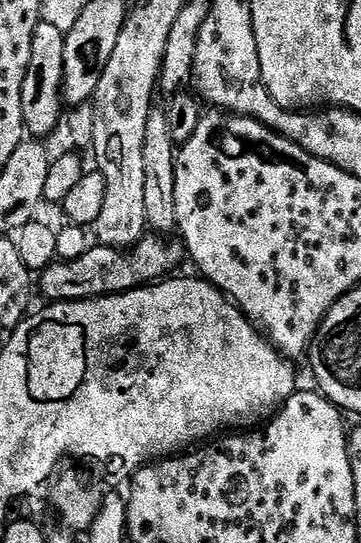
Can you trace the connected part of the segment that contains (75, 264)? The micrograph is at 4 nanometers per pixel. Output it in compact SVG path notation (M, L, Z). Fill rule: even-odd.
M148 234L139 240L131 250L118 248L106 248L103 246L92 246L82 258L76 261L55 262L43 270L38 280L38 288L45 292L52 302L65 302L68 300L96 300L100 296L116 296L120 292L128 292L131 288L142 288L151 286L167 277L180 264L180 259L185 259L186 252L179 243L171 244L171 239L160 234Z

